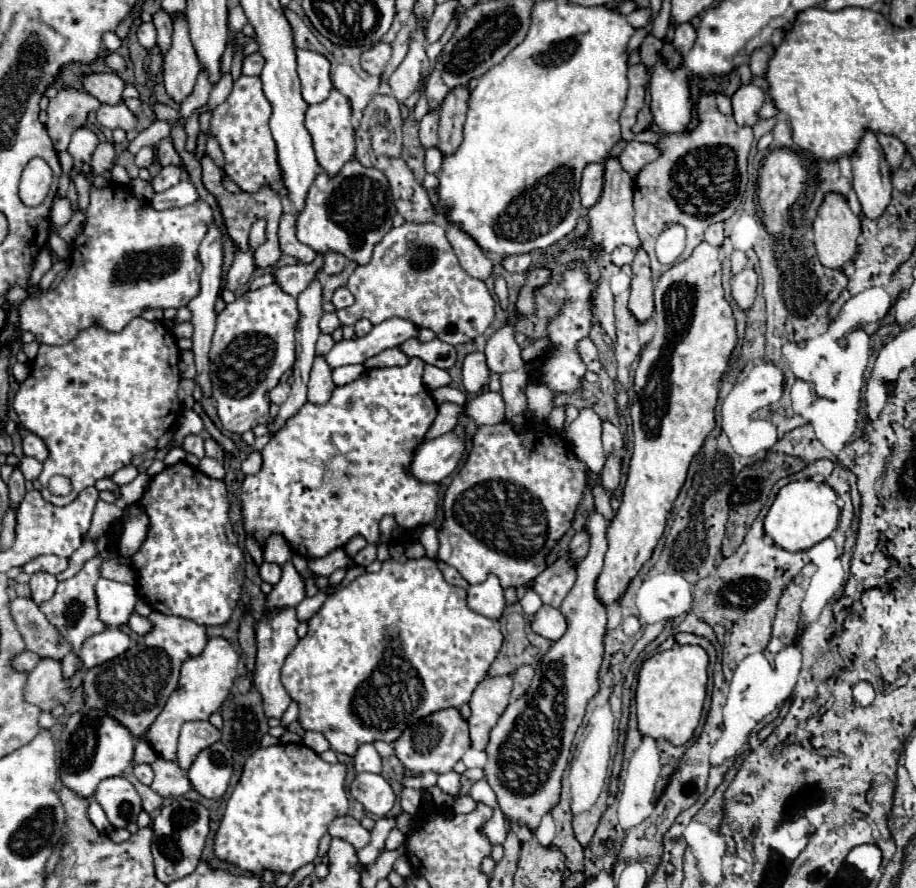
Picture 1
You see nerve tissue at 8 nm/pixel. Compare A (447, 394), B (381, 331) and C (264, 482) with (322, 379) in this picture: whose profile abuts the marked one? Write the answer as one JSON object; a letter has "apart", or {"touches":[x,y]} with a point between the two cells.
{"A":"apart","B":{"touches":[327,364]},"C":{"touches":[322,404]}}

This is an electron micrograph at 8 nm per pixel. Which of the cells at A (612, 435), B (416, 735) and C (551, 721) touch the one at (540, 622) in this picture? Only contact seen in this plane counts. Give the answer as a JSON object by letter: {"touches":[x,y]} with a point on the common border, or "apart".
{"A":"apart","B":"apart","C":{"touches":[567,625]}}

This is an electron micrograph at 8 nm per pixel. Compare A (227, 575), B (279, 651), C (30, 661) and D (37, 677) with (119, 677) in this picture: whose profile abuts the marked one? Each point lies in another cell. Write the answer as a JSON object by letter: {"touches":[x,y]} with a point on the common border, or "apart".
{"A":{"touches":[180,617]},"B":"apart","C":"apart","D":{"touches":[82,677]}}

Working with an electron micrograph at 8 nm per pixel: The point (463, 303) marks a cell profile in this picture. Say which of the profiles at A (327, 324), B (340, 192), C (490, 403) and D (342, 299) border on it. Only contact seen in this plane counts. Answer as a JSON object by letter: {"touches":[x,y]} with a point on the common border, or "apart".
{"A":{"touches":[338,318]},"B":{"touches":[375,247]},"C":"apart","D":{"touches":[353,297]}}

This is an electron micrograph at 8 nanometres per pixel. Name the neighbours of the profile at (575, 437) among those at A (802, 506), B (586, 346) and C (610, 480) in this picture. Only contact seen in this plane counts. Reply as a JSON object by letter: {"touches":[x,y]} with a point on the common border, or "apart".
{"A":"apart","B":"apart","C":{"touches":[603,466]}}

